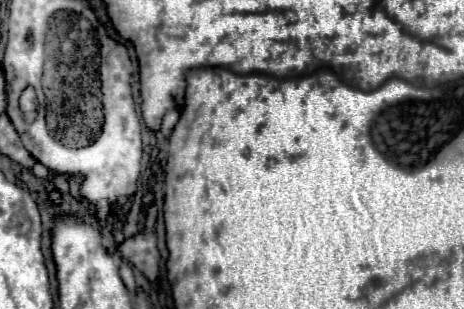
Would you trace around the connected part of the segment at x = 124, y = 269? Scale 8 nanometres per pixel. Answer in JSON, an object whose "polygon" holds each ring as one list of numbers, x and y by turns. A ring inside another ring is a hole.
{"polygon":[[122,260,119,267,119,274,124,281,126,287,130,292,135,292,136,290,136,282,133,274,133,270,129,263,125,260]]}

